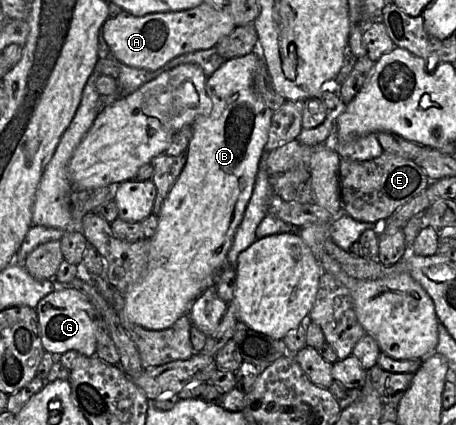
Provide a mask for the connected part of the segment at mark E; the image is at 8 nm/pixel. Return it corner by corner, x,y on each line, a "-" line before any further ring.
385,151
369,161
341,158
339,175
343,213
365,223
387,219
430,185
430,179
418,163

